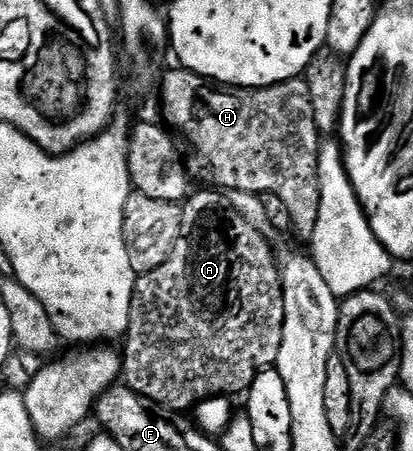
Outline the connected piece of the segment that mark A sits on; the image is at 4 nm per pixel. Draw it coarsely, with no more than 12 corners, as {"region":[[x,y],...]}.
{"region":[[219,192],[135,281],[122,383],[235,398],[281,350],[281,264]]}

